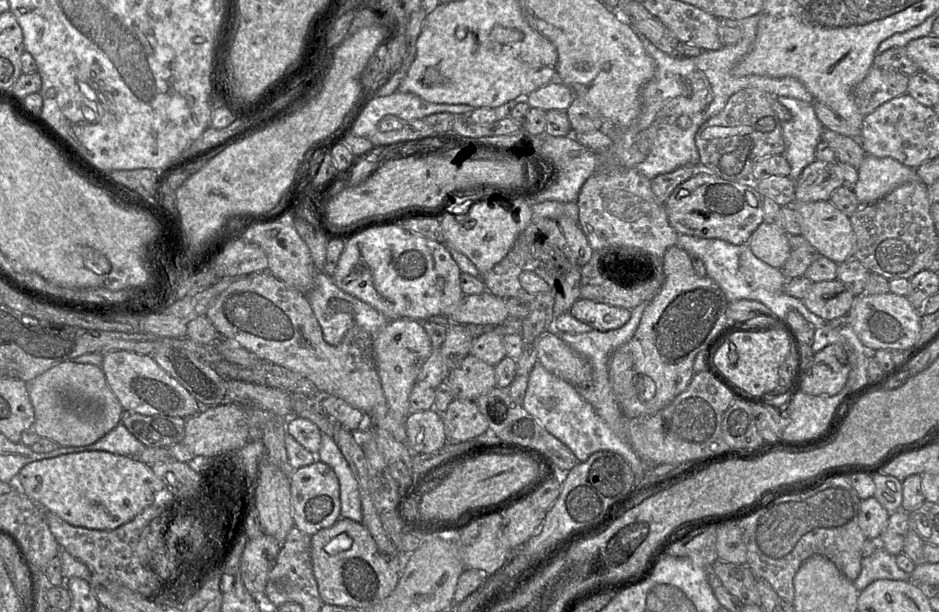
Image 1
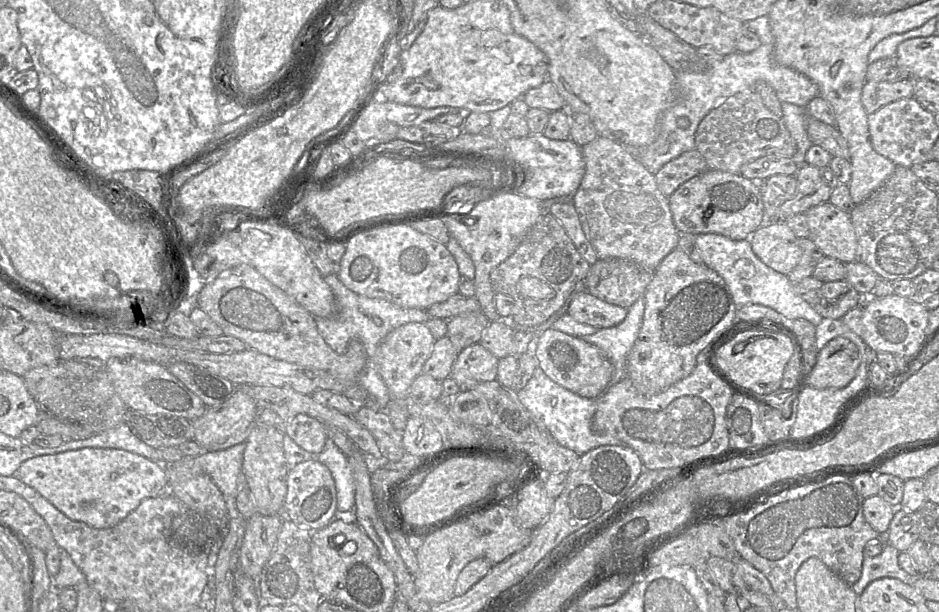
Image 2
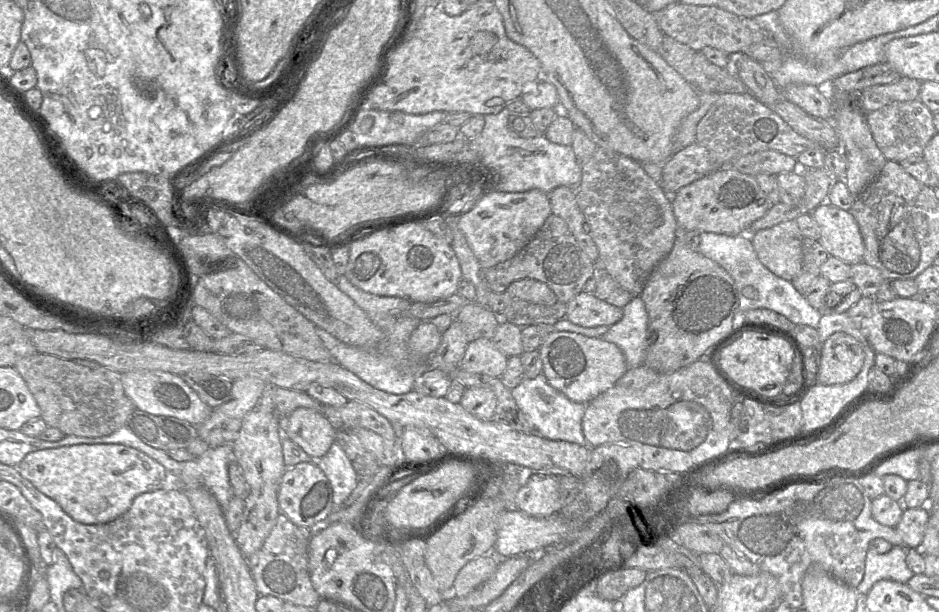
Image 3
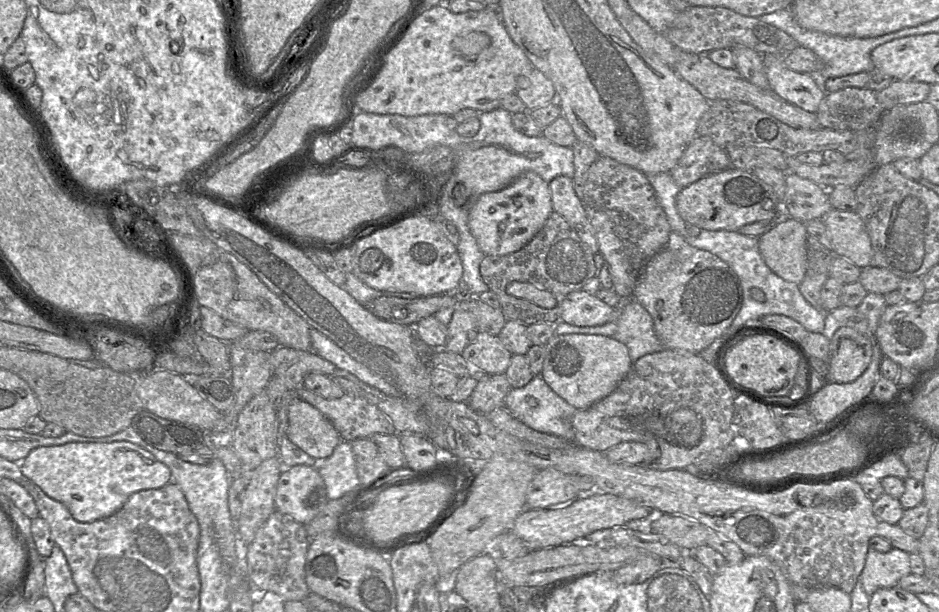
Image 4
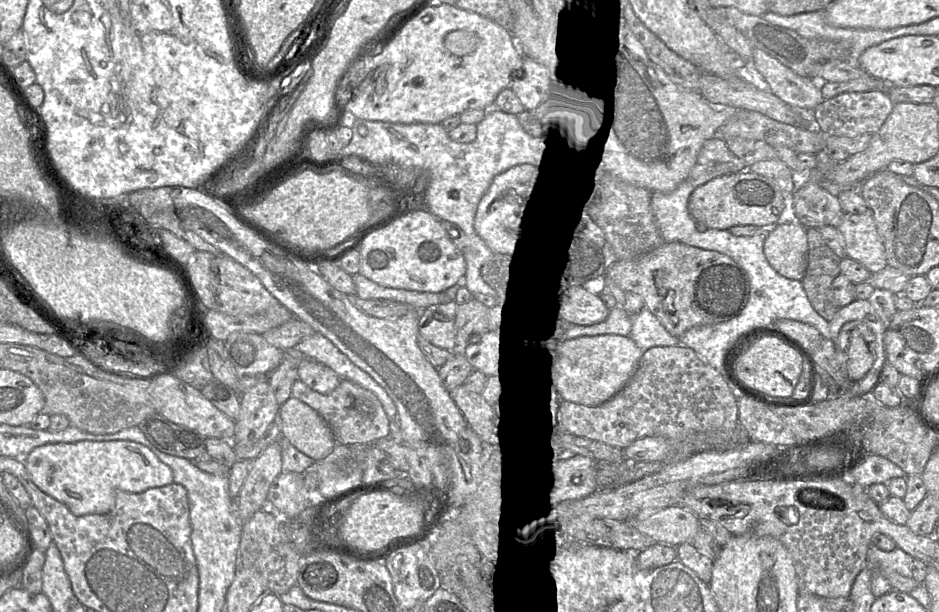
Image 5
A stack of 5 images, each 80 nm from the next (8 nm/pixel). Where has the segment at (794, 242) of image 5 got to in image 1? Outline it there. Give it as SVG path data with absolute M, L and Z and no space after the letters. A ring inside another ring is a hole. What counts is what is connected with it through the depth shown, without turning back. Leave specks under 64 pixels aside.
M764 222L752 233L748 245L758 259L782 269L790 255L789 237L785 231Z

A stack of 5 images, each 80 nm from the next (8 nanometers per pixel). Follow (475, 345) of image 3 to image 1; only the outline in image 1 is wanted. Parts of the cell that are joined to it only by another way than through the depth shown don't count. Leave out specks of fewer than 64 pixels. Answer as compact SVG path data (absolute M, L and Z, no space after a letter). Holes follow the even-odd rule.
M468 354L459 367L451 370L446 382L450 386L453 399L476 399L496 386L494 366L472 354Z

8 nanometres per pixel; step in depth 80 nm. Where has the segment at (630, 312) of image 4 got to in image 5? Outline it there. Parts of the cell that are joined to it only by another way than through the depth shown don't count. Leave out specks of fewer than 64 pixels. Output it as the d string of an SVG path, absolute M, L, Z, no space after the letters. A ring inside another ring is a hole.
M645 308L632 314L629 337L643 351L652 347L678 344L678 338L671 336L660 321Z

